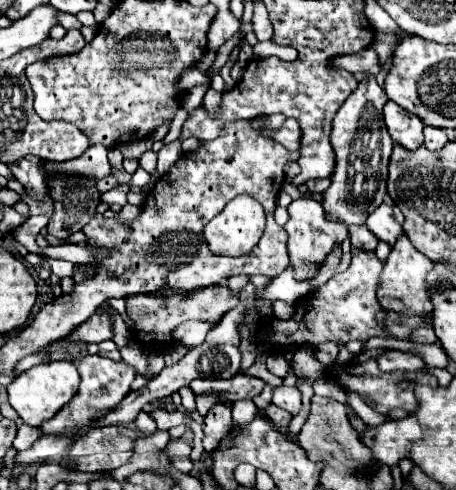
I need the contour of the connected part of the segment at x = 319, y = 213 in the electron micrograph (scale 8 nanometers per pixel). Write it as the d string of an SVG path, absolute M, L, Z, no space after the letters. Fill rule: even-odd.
M304 183L298 185L298 191L302 193L302 197L290 203L288 207L290 219L284 225L284 229L288 231L288 253L290 253L290 265L296 269L294 275L296 279L306 279L316 275L316 269L322 267L334 243L342 243L346 239L348 226L345 223L328 221L324 217L324 207L316 199L312 199L312 193Z

